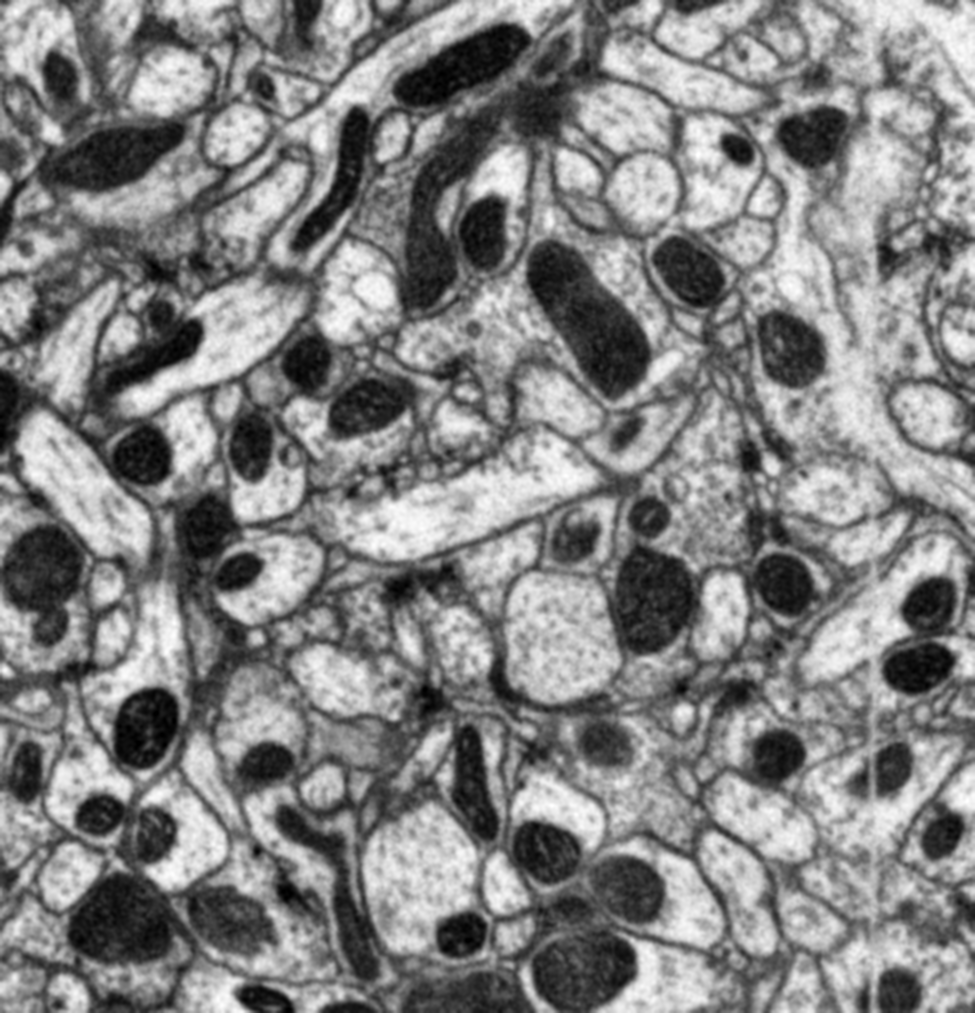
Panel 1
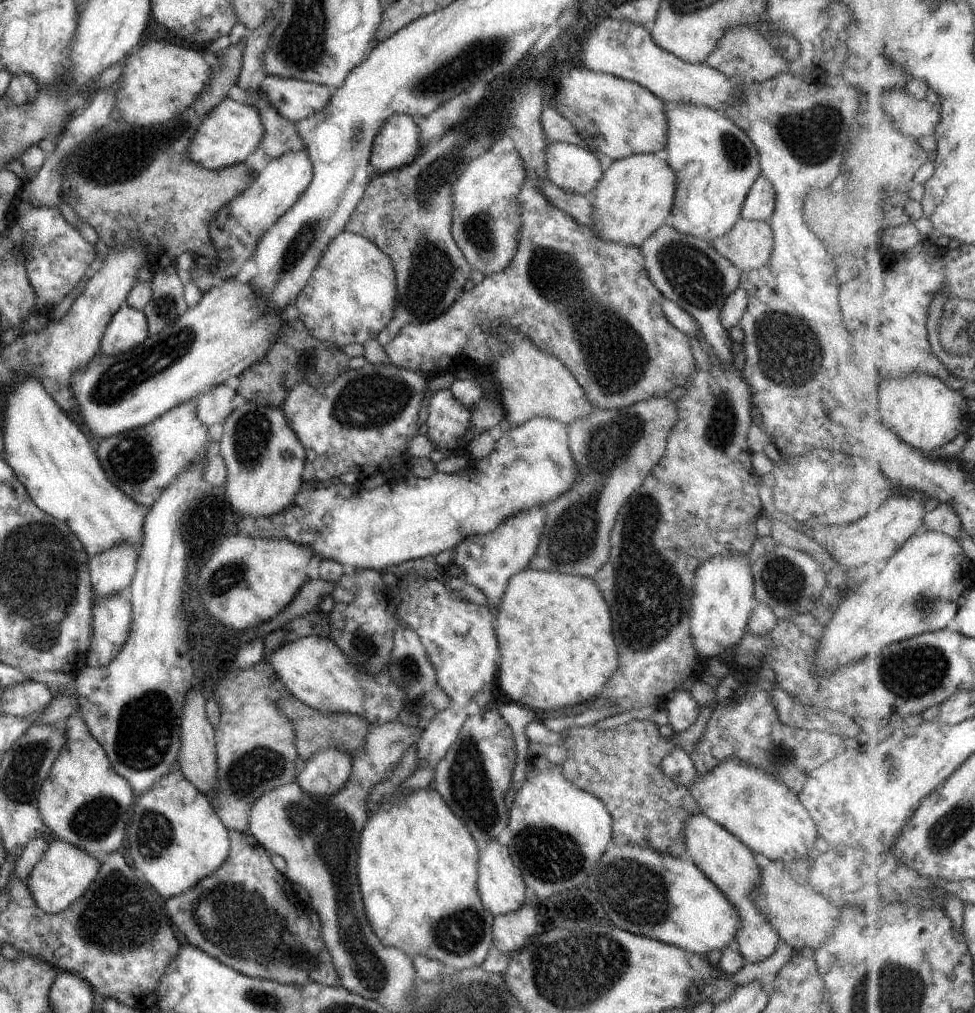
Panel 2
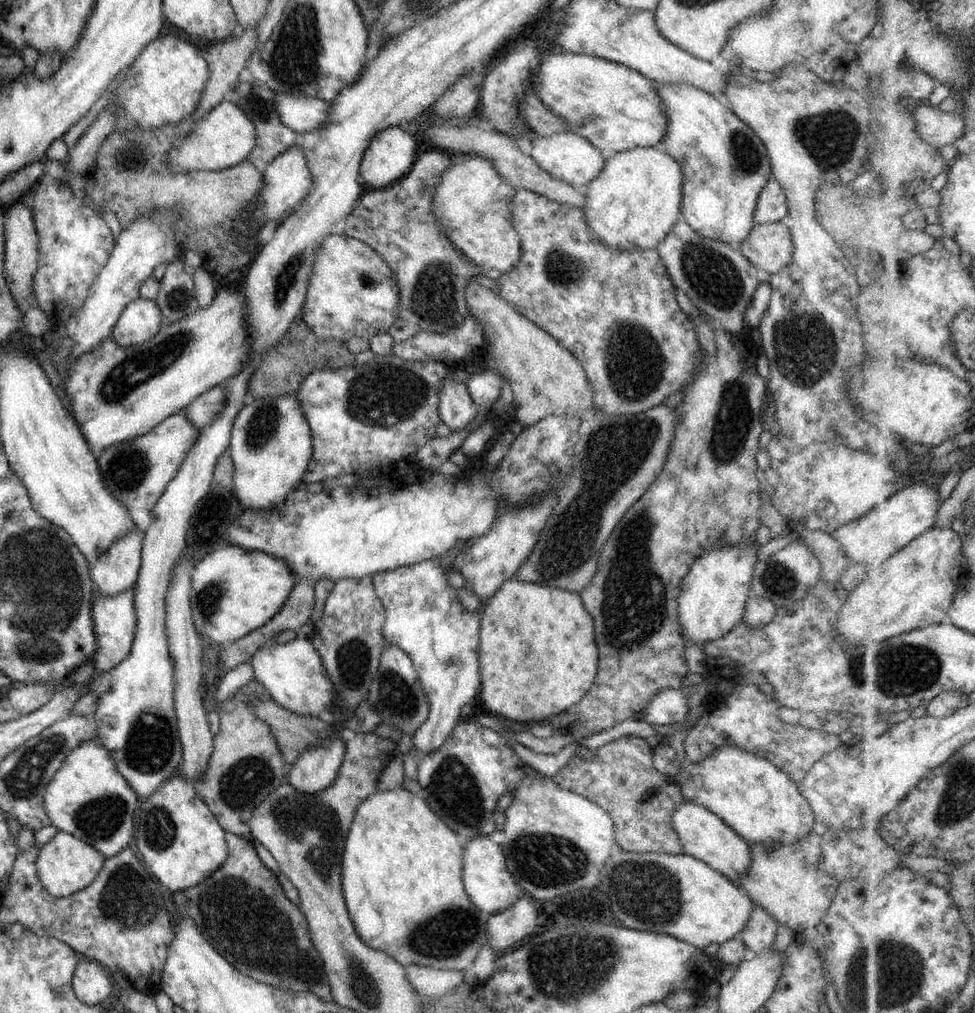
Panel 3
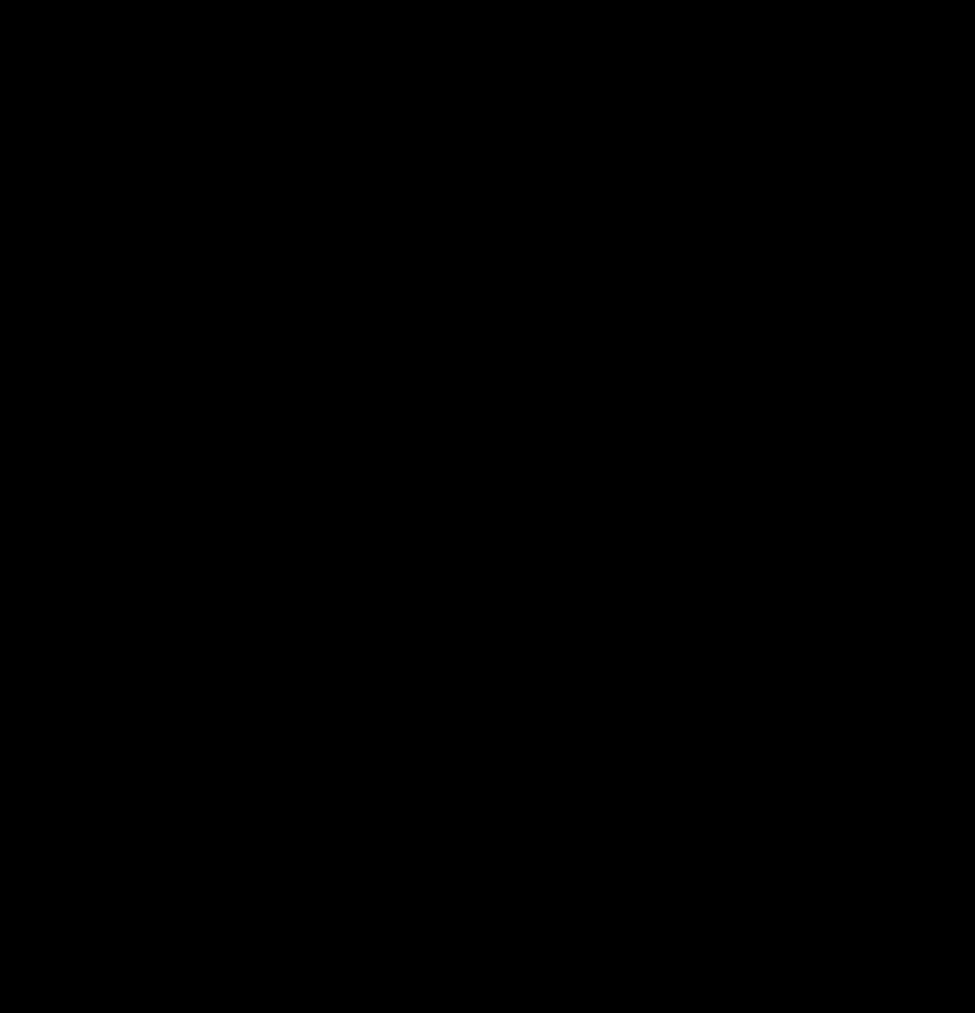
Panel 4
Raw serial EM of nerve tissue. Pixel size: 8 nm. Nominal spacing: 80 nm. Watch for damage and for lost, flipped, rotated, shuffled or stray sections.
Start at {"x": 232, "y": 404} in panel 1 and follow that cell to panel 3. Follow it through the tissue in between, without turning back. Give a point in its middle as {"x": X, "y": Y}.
{"x": 202, "y": 410}

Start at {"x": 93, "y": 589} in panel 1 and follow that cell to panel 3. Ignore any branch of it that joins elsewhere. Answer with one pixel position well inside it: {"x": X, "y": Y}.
{"x": 116, "y": 571}

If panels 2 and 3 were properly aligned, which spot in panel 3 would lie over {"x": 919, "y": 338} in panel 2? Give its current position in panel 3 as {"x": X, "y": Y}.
{"x": 936, "y": 339}

